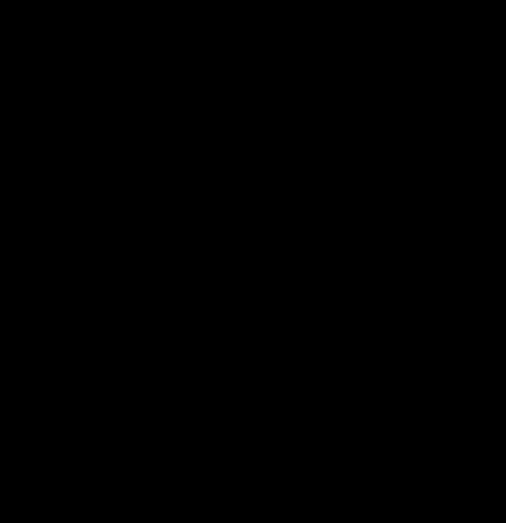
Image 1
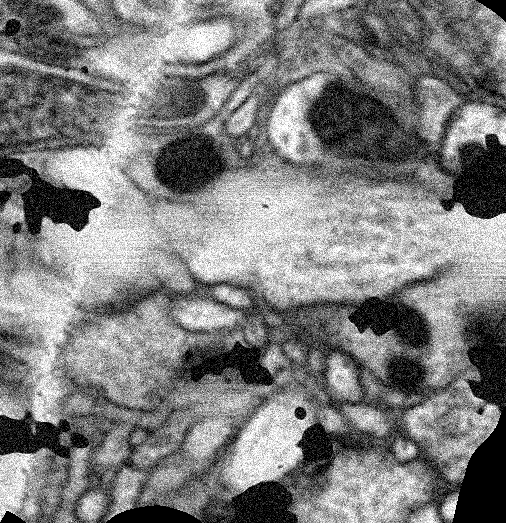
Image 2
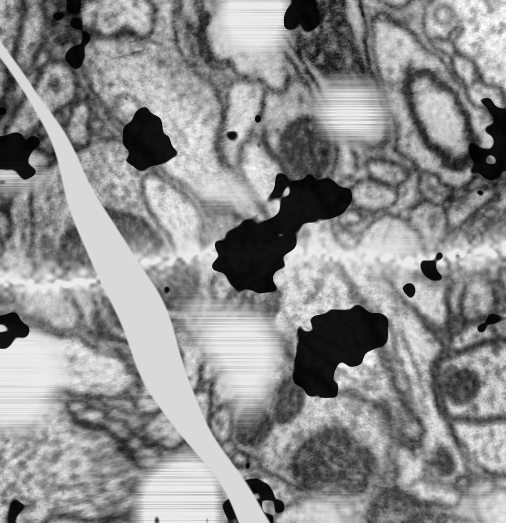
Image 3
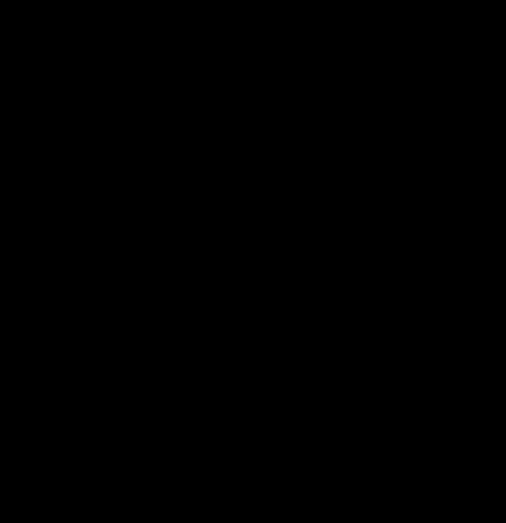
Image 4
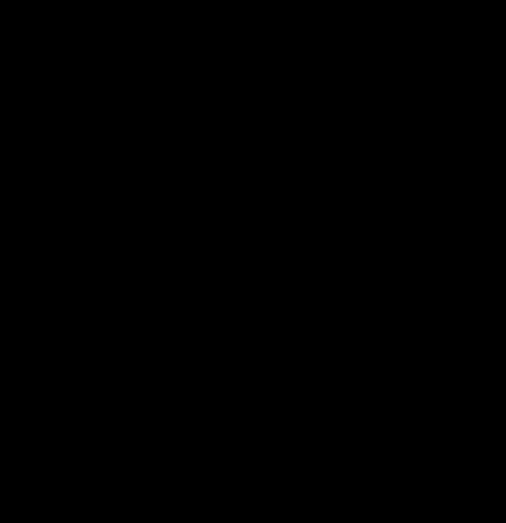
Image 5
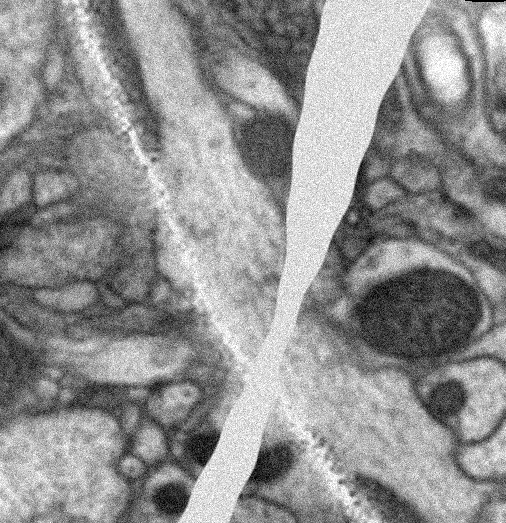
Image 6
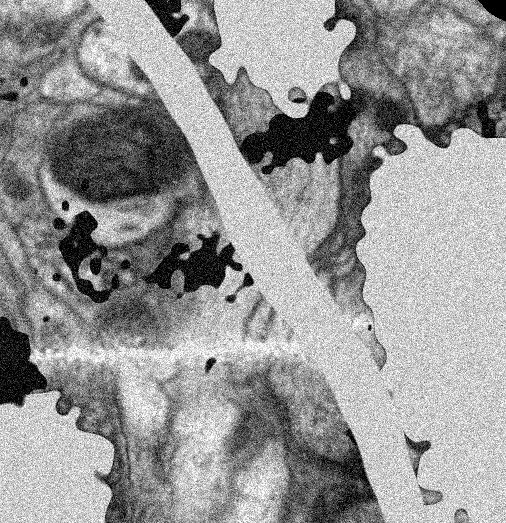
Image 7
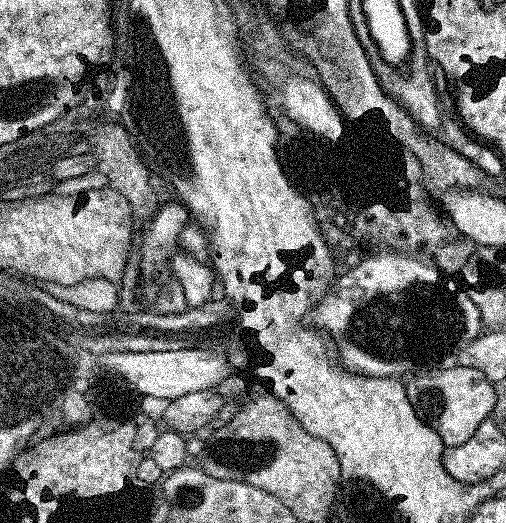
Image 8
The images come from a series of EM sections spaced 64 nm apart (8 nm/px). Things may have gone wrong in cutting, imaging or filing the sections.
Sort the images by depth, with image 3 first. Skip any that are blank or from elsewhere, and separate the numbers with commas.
3, 2, 7, 6, 8

